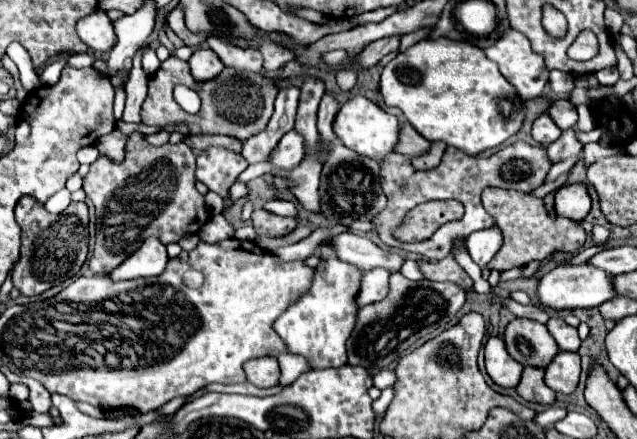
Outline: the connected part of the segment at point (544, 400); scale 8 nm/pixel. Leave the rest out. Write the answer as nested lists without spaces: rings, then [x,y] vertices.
[[[524,368],[522,380],[516,386],[516,392],[526,402],[538,402],[538,404],[554,404],[556,392],[544,384],[544,370],[540,368]]]

